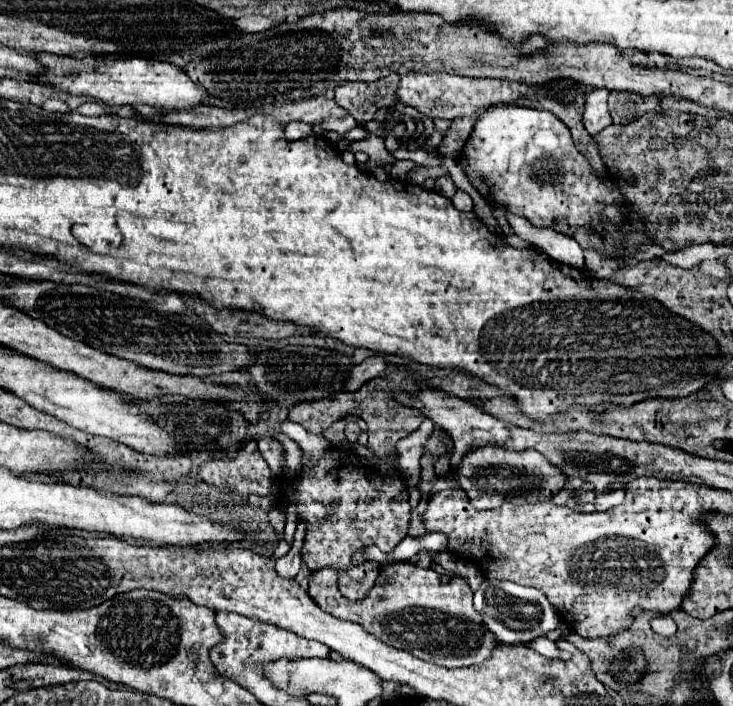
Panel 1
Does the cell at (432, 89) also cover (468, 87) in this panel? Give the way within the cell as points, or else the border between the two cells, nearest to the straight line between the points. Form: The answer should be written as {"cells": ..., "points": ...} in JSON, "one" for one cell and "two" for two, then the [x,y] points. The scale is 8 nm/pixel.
{"cells":"one","points":[[434,88]]}

